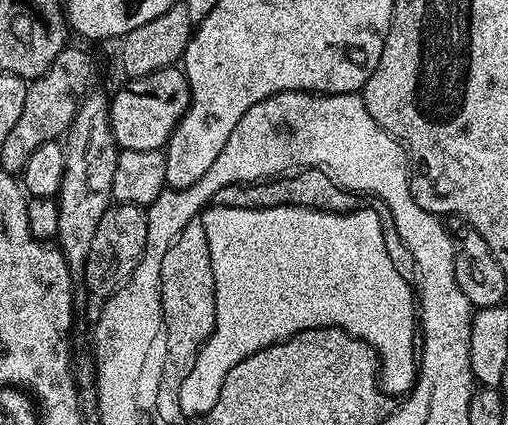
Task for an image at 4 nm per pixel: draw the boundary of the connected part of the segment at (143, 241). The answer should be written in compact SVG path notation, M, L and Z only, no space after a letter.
M116 202L107 209L105 215L97 223L96 234L90 244L89 258L83 268L83 284L95 298L106 299L119 290L131 277L133 270L148 241L148 219L146 208L135 204Z

